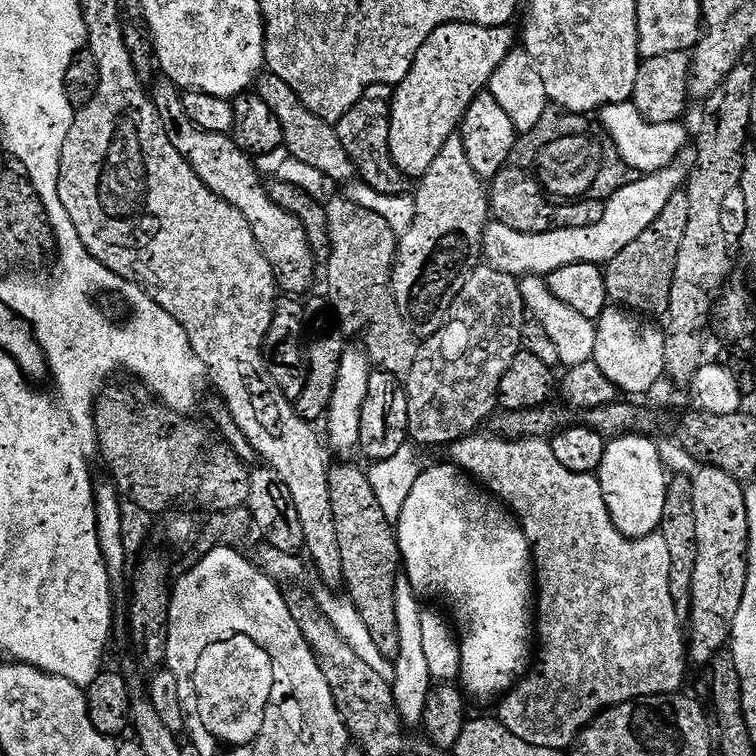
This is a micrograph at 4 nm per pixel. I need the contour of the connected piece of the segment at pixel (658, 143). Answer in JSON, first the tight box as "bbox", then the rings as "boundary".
{"bbox":[598,102,690,174],"boundary":[[[631,102],[627,104],[611,104],[601,108],[598,119],[602,127],[608,131],[612,144],[616,147],[615,155],[623,160],[633,173],[651,174],[661,172],[663,168],[673,167],[684,147],[689,147],[690,136],[683,123],[655,124],[644,119],[643,114]]]}

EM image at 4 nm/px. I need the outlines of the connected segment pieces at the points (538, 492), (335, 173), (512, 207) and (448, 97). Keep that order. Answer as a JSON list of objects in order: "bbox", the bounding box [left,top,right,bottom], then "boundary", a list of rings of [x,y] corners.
[{"bbox":[451,434,686,749],"boundary":[[[473,434],[457,440],[451,445],[451,463],[461,472],[467,474],[475,483],[483,486],[491,495],[499,498],[510,509],[513,516],[520,521],[528,544],[532,548],[534,565],[534,588],[538,593],[538,655],[531,665],[530,671],[511,692],[499,701],[500,723],[510,730],[522,742],[530,742],[530,746],[539,748],[571,749],[579,735],[600,715],[616,704],[625,704],[631,700],[643,700],[645,696],[670,696],[681,691],[684,684],[684,664],[686,665],[686,632],[676,613],[674,598],[670,598],[670,553],[666,547],[666,538],[662,538],[659,530],[638,540],[628,537],[616,529],[610,518],[610,510],[606,510],[606,498],[602,494],[599,479],[592,474],[578,474],[566,470],[558,458],[554,458],[554,450],[547,439],[542,440],[503,440],[501,436]]]},{"bbox":[256,72,356,182],"boundary":[[[269,72],[265,73],[257,83],[256,90],[278,116],[278,120],[282,124],[284,147],[287,148],[291,159],[306,162],[306,166],[314,166],[314,170],[322,170],[322,174],[329,182],[348,179],[351,181],[356,176],[354,162],[350,158],[350,154],[346,154],[346,150],[342,150],[342,142],[338,138],[335,127],[315,116],[302,102],[302,98],[298,98],[298,94],[294,94],[294,90],[290,90],[290,86],[286,86],[286,82],[283,82],[282,78]]]},{"bbox":[490,166,604,232],"boundary":[[[506,166],[490,181],[490,212],[495,223],[510,226],[510,230],[523,232],[549,232],[555,228],[581,228],[602,222],[604,204],[593,203],[593,208],[557,206],[546,195],[543,186],[531,171]]]},{"bbox":[390,24,518,178],"boundary":[[[447,24],[434,34],[418,50],[418,54],[412,63],[410,74],[400,84],[395,85],[392,98],[392,121],[390,122],[390,154],[409,178],[419,178],[430,170],[430,162],[438,158],[442,146],[451,136],[457,135],[460,122],[463,120],[470,102],[487,89],[490,78],[502,66],[502,62],[507,58],[508,53],[513,51],[518,36],[512,33],[513,29],[508,26],[499,28],[487,28],[481,24]]]}]

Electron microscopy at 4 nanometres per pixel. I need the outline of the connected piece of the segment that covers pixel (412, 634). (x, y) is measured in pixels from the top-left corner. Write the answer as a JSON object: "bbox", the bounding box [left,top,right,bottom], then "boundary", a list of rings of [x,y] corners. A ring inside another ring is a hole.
{"bbox":[391,575,434,725],"boundary":[[[407,575],[396,577],[396,589],[394,590],[394,614],[398,617],[398,644],[400,652],[394,661],[391,685],[394,694],[394,702],[398,706],[400,716],[405,725],[419,725],[424,718],[426,702],[432,693],[434,681],[430,674],[430,665],[426,662],[422,650],[422,600],[416,595],[414,586],[408,581]]]}

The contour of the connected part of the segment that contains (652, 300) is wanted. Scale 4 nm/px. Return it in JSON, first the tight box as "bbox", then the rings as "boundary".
{"bbox":[604,190,690,318],"boundary":[[[681,190],[666,202],[666,210],[622,254],[618,254],[604,268],[604,281],[609,301],[632,314],[644,318],[663,317],[670,306],[670,286],[674,282],[674,266],[678,262],[678,246],[682,246],[682,230],[690,215],[687,191]]]}

